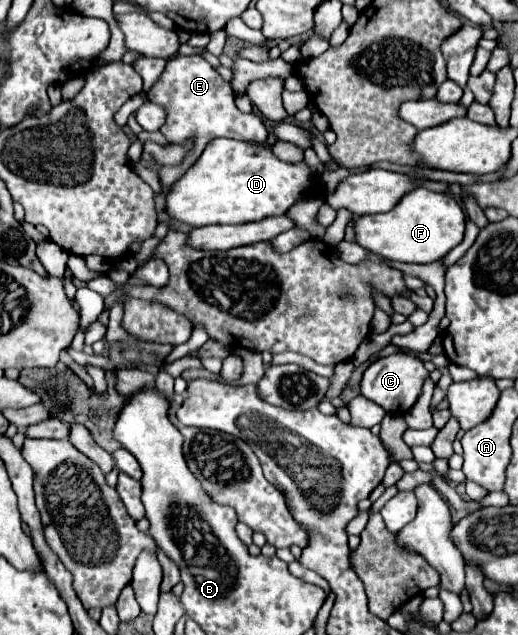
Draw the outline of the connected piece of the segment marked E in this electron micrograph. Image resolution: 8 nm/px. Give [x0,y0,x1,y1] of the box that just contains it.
[147,56,270,188]

